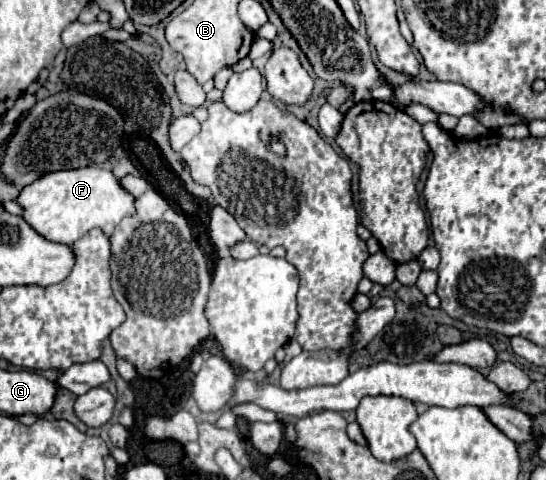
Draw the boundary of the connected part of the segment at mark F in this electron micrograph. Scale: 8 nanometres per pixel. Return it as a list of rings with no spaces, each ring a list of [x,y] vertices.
[[[84,167],[70,171],[56,171],[44,175],[32,185],[20,191],[18,203],[24,207],[24,219],[48,241],[72,245],[90,229],[102,229],[104,235],[112,235],[114,227],[128,215],[136,215],[134,197],[120,185],[118,177],[110,169]]]

